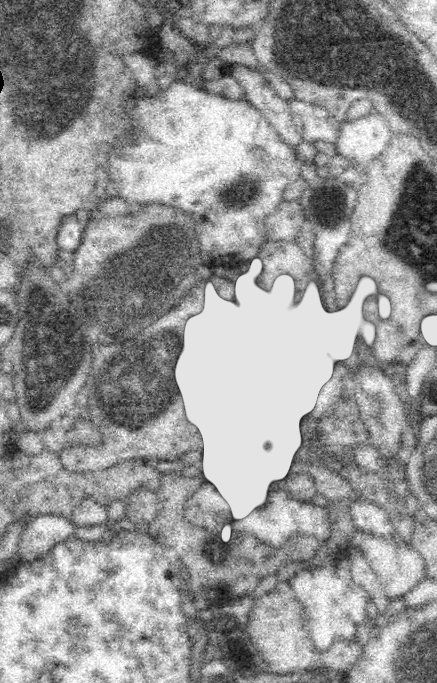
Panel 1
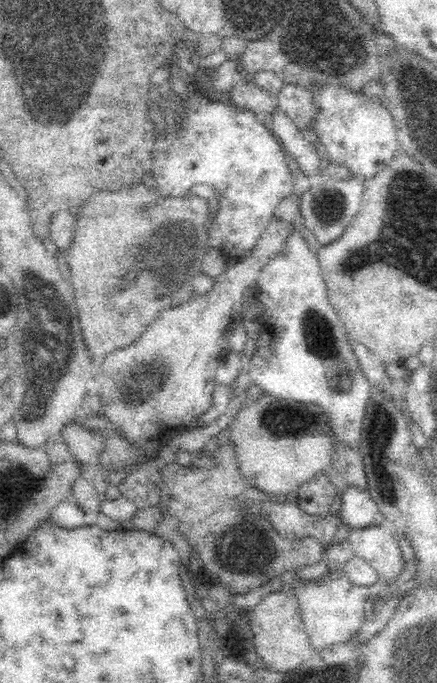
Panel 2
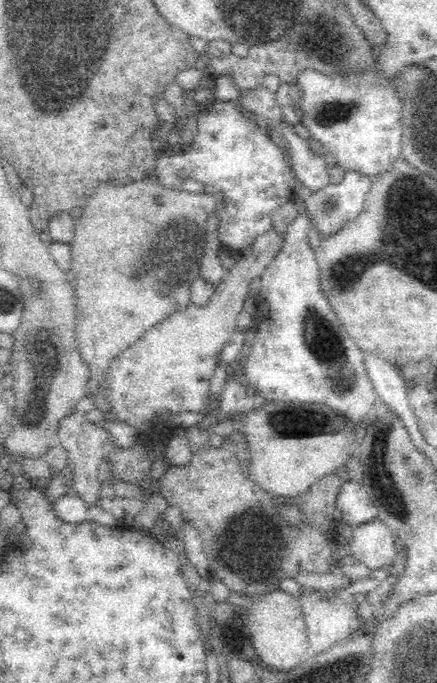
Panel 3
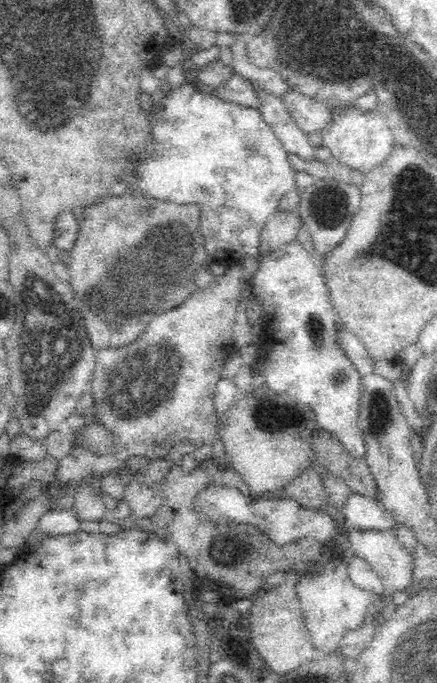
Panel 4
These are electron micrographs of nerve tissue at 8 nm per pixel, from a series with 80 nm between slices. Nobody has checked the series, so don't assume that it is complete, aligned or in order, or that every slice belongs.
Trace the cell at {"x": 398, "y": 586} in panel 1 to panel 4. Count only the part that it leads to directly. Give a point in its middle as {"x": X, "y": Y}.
{"x": 396, "y": 565}

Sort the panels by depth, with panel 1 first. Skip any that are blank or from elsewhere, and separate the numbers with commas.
1, 4, 2, 3

